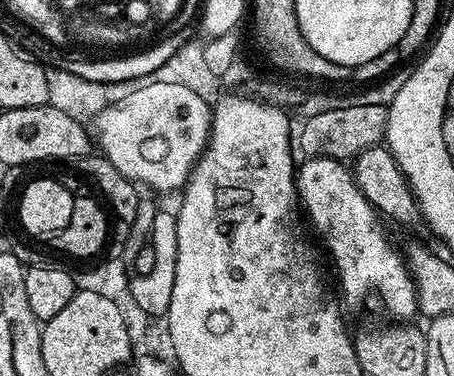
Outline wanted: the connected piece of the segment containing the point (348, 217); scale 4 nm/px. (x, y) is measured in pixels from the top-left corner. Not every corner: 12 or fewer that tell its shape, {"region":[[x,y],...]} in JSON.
{"region":[[306,159],[297,195],[344,303],[418,315],[409,265],[340,160]]}

